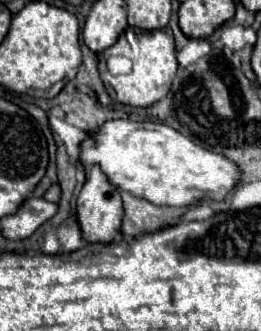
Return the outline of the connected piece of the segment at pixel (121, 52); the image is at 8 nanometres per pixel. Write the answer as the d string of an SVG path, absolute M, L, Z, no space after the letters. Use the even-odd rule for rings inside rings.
M127 28L119 36L119 40L101 54L99 74L101 74L103 82L109 84L115 90L117 102L145 108L145 106L151 106L151 104L159 102L163 96L167 96L167 92L171 88L171 82L173 82L173 76L175 76L175 72L178 69L175 54L177 54L175 42L163 30L147 32L147 30L139 30L139 28ZM111 56L125 56L125 58L129 58L133 62L131 74L127 74L127 76L111 76L111 72L107 70L107 60Z

